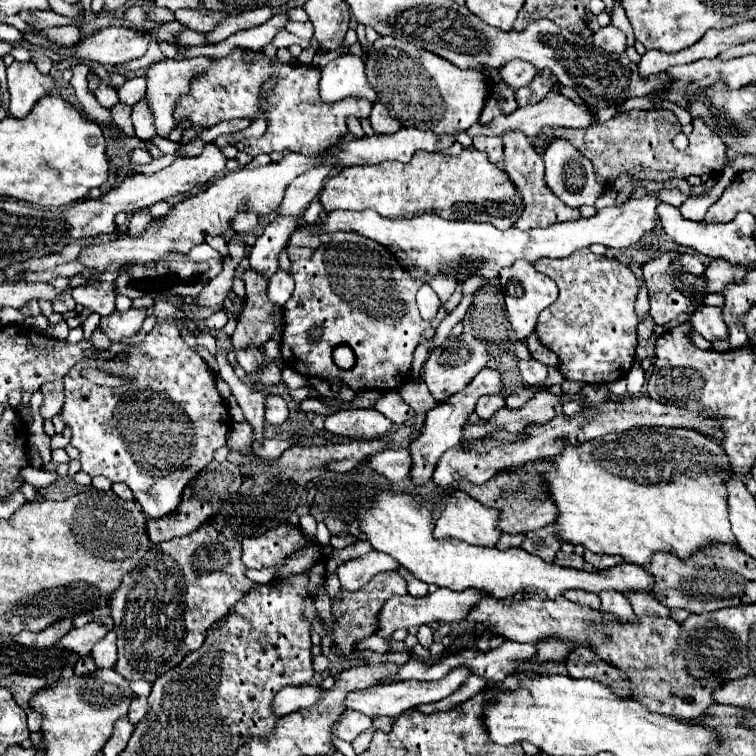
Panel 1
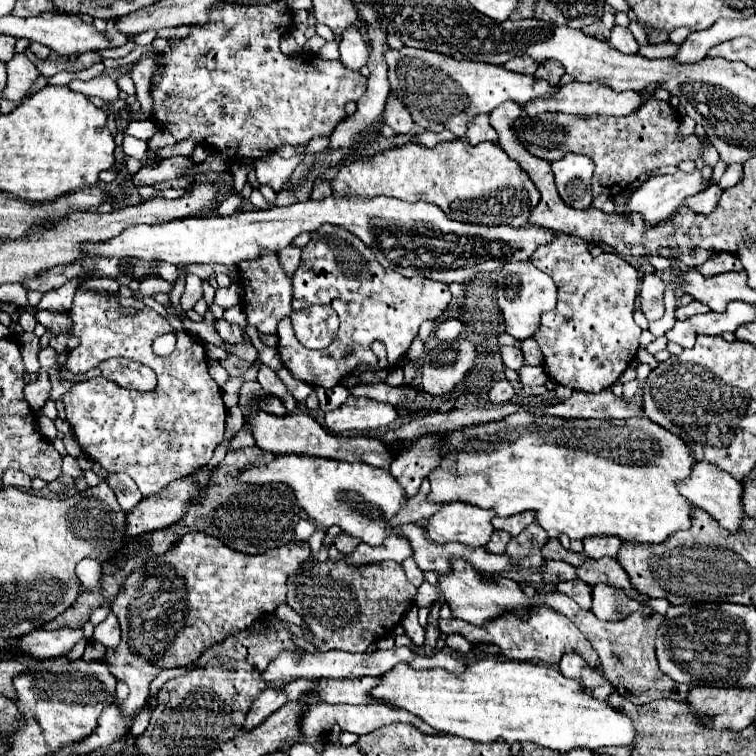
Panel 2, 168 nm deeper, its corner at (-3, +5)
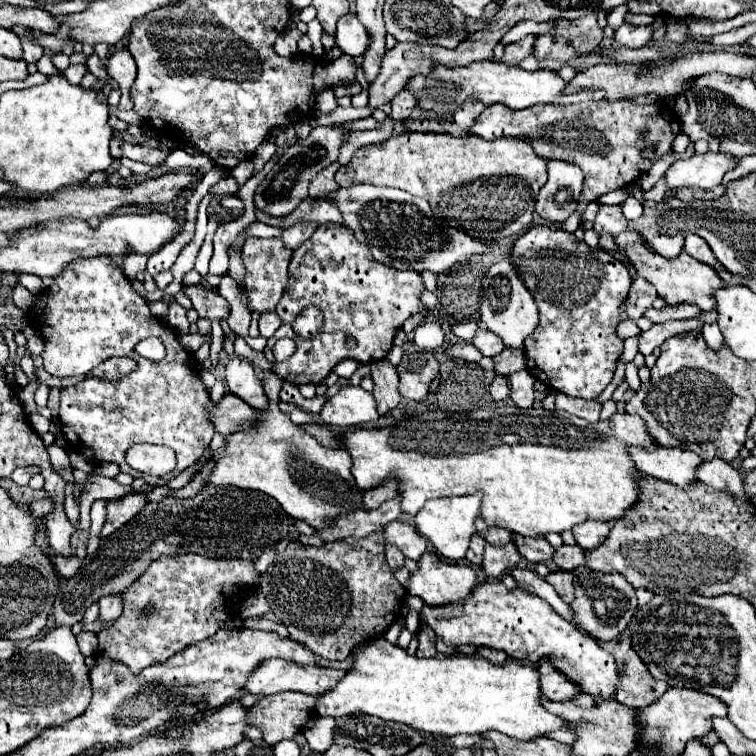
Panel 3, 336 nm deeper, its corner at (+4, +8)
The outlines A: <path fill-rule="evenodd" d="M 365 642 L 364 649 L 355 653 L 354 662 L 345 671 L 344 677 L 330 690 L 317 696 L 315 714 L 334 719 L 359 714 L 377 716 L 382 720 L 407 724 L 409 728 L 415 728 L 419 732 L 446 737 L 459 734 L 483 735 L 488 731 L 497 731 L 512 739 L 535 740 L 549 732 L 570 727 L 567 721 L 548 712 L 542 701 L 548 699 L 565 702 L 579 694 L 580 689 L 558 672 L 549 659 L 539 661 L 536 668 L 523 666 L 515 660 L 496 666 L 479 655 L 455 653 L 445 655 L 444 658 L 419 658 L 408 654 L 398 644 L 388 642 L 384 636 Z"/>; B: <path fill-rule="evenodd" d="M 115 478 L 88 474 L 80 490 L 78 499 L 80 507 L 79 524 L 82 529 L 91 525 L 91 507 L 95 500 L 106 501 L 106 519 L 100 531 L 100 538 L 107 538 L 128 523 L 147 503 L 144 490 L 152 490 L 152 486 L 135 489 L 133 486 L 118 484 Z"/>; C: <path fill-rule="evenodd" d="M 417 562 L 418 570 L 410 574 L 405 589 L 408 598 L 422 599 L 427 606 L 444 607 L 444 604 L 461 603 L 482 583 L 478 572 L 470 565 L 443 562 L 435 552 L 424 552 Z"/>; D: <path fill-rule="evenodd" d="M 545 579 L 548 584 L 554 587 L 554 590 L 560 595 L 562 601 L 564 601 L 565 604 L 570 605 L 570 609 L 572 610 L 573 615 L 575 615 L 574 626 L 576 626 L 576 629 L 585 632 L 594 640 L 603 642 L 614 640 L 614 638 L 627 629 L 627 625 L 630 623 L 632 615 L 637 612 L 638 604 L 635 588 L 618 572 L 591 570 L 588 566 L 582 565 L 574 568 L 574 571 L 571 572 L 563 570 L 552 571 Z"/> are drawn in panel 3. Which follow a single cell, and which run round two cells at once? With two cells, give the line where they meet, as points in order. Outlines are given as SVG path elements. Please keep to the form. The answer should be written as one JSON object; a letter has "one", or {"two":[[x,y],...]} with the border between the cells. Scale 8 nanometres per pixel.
{"A":{"two":[[537,667],[539,688],[543,698]]},"B":{"two":[[143,493],[129,492],[123,496],[106,501]]},"C":"one","D":{"two":[[571,572],[574,597],[569,604]]}}

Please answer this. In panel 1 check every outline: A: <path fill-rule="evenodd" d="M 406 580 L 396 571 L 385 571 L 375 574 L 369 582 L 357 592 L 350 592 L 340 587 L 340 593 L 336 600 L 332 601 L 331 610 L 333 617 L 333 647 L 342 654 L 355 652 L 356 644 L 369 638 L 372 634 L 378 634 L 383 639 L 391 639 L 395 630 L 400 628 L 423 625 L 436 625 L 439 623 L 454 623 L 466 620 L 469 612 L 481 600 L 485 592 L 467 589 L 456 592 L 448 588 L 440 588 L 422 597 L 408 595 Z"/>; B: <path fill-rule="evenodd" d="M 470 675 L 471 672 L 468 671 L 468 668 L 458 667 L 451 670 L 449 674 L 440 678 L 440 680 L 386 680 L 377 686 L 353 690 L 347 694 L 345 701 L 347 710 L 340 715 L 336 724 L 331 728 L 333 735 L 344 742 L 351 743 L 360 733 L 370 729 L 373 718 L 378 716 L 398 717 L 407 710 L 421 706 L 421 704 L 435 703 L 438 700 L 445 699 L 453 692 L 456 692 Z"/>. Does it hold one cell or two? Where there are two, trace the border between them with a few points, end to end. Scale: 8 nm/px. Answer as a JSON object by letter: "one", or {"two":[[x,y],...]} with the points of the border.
{"A":{"two":[[407,595],[393,595],[381,607],[378,612],[375,632]]},"B":{"two":[[347,710],[354,709],[372,718]]}}

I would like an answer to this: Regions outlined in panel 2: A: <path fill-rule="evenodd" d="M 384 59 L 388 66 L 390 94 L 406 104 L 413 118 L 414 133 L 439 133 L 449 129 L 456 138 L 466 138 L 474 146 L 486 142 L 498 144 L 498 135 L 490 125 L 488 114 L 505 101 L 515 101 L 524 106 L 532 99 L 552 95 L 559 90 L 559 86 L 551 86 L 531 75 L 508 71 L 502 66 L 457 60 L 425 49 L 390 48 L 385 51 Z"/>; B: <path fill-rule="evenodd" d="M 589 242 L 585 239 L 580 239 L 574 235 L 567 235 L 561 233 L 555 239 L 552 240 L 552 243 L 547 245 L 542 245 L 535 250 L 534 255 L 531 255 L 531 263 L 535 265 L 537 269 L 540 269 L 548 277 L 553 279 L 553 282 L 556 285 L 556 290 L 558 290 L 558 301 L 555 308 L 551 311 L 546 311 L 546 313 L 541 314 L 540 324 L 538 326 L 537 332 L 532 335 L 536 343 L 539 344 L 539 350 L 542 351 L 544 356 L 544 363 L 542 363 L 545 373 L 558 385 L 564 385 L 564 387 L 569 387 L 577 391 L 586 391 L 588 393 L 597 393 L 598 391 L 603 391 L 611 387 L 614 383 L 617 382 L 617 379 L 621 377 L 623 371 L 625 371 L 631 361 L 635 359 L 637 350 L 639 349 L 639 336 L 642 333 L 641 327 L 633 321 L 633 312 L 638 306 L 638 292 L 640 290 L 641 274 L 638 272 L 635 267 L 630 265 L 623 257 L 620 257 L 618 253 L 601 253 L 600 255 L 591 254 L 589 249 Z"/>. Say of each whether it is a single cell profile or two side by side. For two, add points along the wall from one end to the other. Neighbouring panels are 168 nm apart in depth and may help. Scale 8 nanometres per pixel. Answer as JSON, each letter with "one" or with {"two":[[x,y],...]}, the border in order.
{"A":{"two":[[487,114],[477,114],[468,122],[465,133],[466,137]]},"B":"one"}

